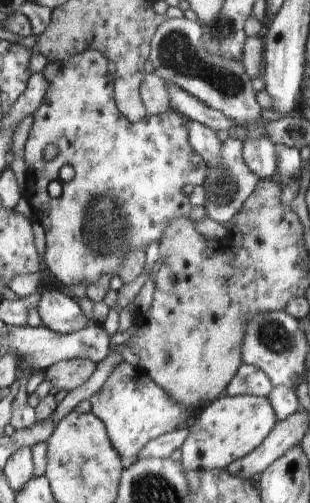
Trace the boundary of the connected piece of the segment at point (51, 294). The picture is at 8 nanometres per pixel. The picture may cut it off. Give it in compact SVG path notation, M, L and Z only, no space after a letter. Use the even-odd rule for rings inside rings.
M43 286L39 291L41 297L37 310L42 325L52 332L65 335L82 330L88 319L82 313L79 302L66 296L53 287Z

